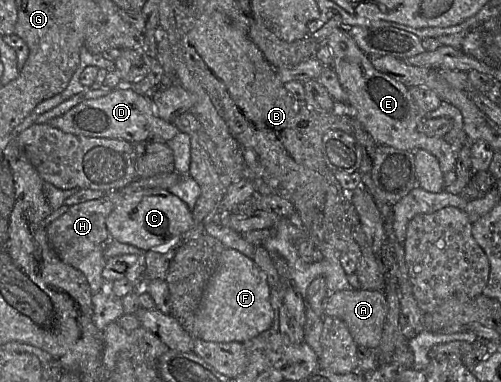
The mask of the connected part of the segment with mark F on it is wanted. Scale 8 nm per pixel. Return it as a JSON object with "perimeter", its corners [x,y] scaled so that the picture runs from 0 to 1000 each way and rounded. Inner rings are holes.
{"perimeter":[[[449,649],[383,830],[383,882],[413,895],[487,898],[539,861],[545,825],[531,717],[503,675],[469,652]]]}

